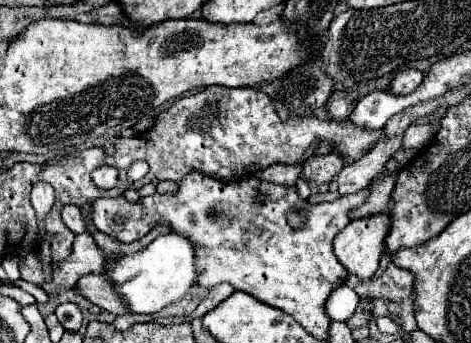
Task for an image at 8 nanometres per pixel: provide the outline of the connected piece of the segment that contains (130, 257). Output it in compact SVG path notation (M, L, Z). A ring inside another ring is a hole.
M180 234L158 236L152 244L136 254L116 254L114 260L106 262L104 276L132 314L154 314L164 306L184 298L186 292L194 286L196 266L192 242Z

